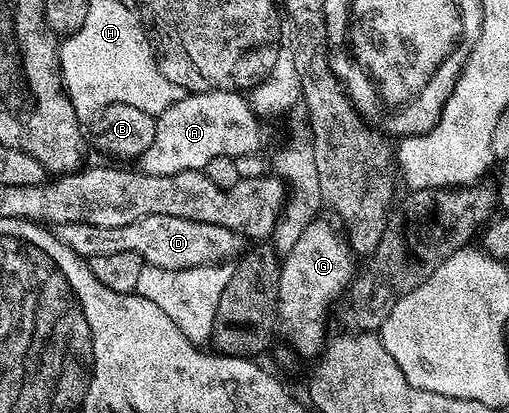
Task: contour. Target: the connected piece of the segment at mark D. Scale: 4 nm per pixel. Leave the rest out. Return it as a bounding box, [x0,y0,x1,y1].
[52,215,244,270]

